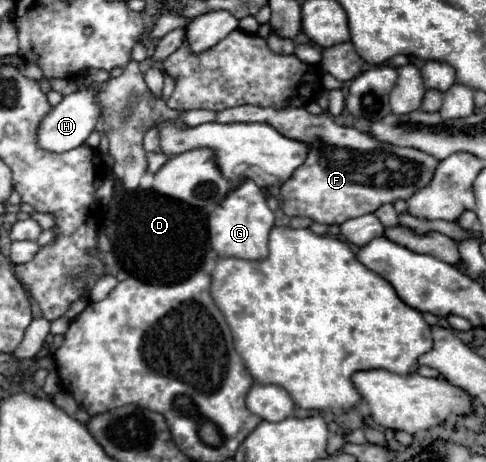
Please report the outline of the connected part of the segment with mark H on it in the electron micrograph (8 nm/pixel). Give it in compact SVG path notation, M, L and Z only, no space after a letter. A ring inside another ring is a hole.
M78 90L62 98L58 106L54 106L40 122L36 142L42 150L48 152L68 152L72 148L78 148L86 142L90 132L96 126L96 120L100 116L100 106L94 102L94 90Z

